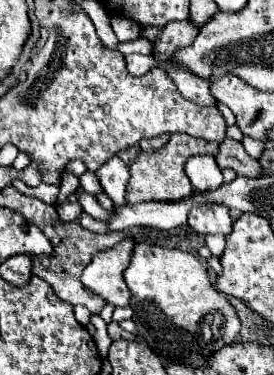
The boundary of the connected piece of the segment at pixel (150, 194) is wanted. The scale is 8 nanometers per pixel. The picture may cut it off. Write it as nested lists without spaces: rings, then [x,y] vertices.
[[[174,133],[170,141],[160,149],[140,151],[138,157],[128,165],[130,179],[126,185],[126,203],[142,203],[142,201],[182,201],[184,197],[192,197],[194,189],[184,173],[184,163],[194,155],[216,155],[216,141],[202,141],[196,137],[186,137],[184,133]]]

